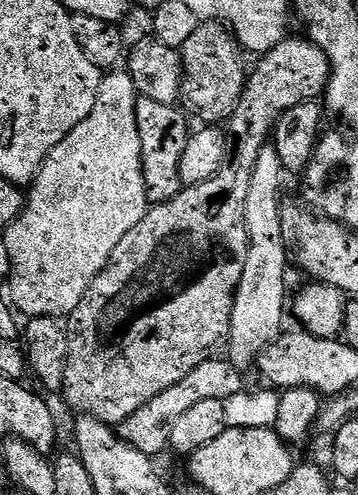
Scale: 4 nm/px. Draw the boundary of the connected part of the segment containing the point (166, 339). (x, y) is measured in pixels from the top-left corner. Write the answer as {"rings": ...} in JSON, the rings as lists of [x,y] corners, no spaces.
{"rings":[[[286,36],[279,44],[275,44],[275,48],[271,48],[271,52],[260,55],[256,59],[257,67],[254,70],[252,67],[248,71],[245,87],[239,96],[237,107],[227,118],[227,122],[229,122],[229,126],[227,125],[228,150],[223,168],[211,180],[207,180],[203,184],[184,187],[171,200],[167,200],[158,206],[150,206],[148,212],[143,216],[143,220],[139,220],[139,224],[135,224],[135,228],[131,228],[131,232],[127,232],[127,236],[123,236],[123,240],[119,240],[119,244],[115,244],[115,252],[111,252],[103,272],[99,272],[99,276],[93,281],[89,291],[85,293],[79,308],[75,308],[75,312],[68,315],[67,368],[63,372],[63,384],[60,393],[65,394],[65,402],[74,410],[74,415],[94,418],[116,428],[120,422],[127,420],[127,416],[131,416],[131,412],[139,412],[139,408],[143,408],[143,404],[147,404],[147,400],[159,396],[159,392],[171,388],[171,384],[179,384],[179,380],[183,380],[183,376],[187,376],[187,372],[191,372],[191,368],[199,368],[199,364],[203,364],[206,358],[216,351],[213,349],[220,342],[222,345],[228,339],[233,301],[239,288],[239,280],[243,276],[243,264],[247,262],[249,233],[245,223],[245,204],[247,202],[249,178],[255,170],[255,160],[259,160],[259,152],[262,146],[270,141],[273,128],[283,116],[283,112],[295,108],[295,104],[320,99],[329,83],[330,68],[325,53],[316,44],[309,41],[308,37],[293,37]]]}

